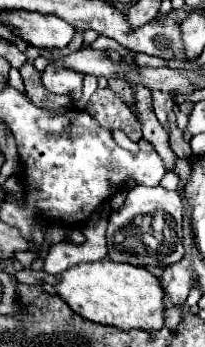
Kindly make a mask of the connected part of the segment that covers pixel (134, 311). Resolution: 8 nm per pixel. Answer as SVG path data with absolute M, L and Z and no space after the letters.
M108 257L90 263L78 263L58 275L56 293L82 317L114 325L120 329L160 329L164 325L164 291L160 295L158 279L144 267L130 263L116 263Z

